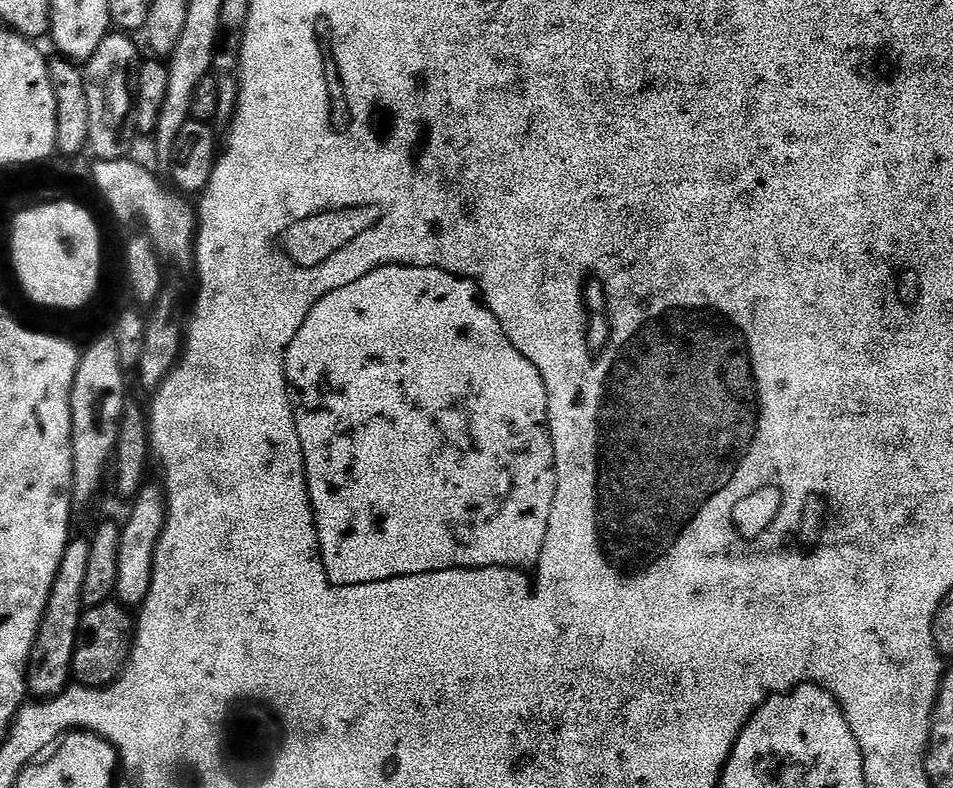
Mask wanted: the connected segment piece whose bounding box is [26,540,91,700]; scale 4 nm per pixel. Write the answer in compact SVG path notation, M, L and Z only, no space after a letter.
M69 541L53 586L51 586L35 644L31 648L31 656L28 658L26 690L35 699L52 699L64 691L69 683L73 650L76 646L76 637L79 635L83 609L82 592L90 547L91 545L87 541Z

